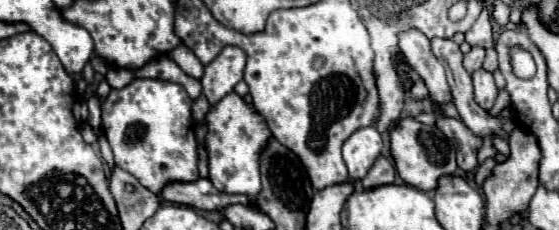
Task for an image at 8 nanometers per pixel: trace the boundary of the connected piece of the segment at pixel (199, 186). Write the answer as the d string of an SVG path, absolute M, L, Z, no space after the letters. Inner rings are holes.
M199 178L195 182L187 182L187 184L173 182L173 184L165 186L161 198L171 204L187 204L191 208L217 210L217 212L223 212L231 204L243 204L249 208L251 208L251 204L255 204L255 200L249 196L219 192L207 178Z

